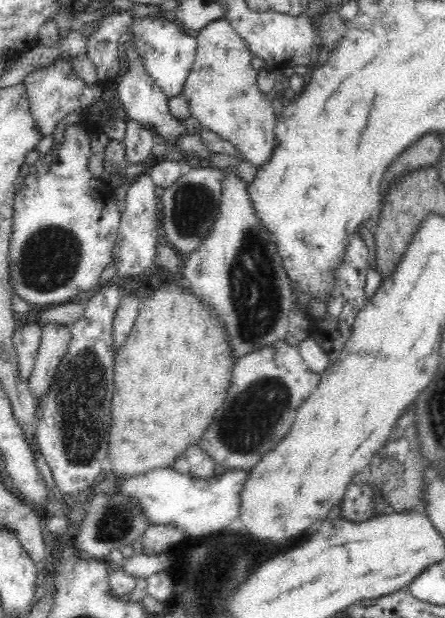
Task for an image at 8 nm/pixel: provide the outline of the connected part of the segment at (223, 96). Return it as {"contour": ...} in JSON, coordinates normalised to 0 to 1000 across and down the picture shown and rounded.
{"contour":[[[492,29],[456,42],[443,55],[443,83],[434,110],[407,146],[420,162],[427,188],[454,206],[512,227],[544,257],[591,269],[613,249],[620,184],[600,152],[582,147],[587,120],[569,113],[555,68],[524,49],[512,32]]]}

